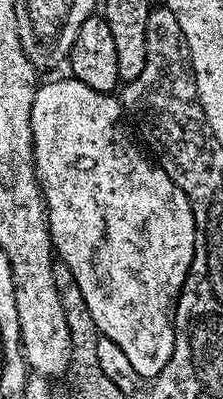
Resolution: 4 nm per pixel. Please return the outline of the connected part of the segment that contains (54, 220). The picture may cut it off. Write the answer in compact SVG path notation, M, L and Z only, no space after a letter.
M73 76L66 77L59 78L56 82L47 82L44 86L42 83L36 89L33 112L31 113L33 148L35 149L35 175L47 205L51 245L58 261L69 264L69 272L73 272L73 280L77 280L77 288L81 288L81 296L85 296L85 304L89 304L93 324L97 324L100 335L113 340L113 344L117 344L117 348L121 348L121 352L125 352L129 364L133 364L136 379L143 380L143 378L147 378L147 380L154 380L163 371L165 364L169 364L169 356L173 356L173 344L175 343L175 320L173 315L175 303L179 300L179 294L183 291L187 273L193 264L196 240L195 217L183 189L164 172L162 166L152 161L150 157L147 159L139 151L140 143L138 141L135 143L131 139L131 134L127 131L128 123L125 121L122 101L114 93L97 92L93 88L89 88L89 84L81 84Z

